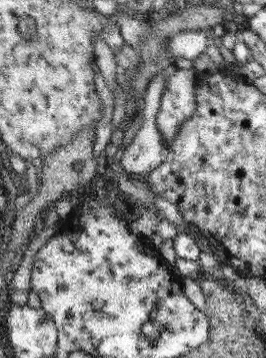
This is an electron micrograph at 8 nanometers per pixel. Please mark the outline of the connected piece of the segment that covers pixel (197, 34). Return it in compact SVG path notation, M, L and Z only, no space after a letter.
M181 30L181 33L176 33L170 37L166 53L169 53L174 59L183 57L183 59L194 60L205 52L210 41L207 39L207 31Z

